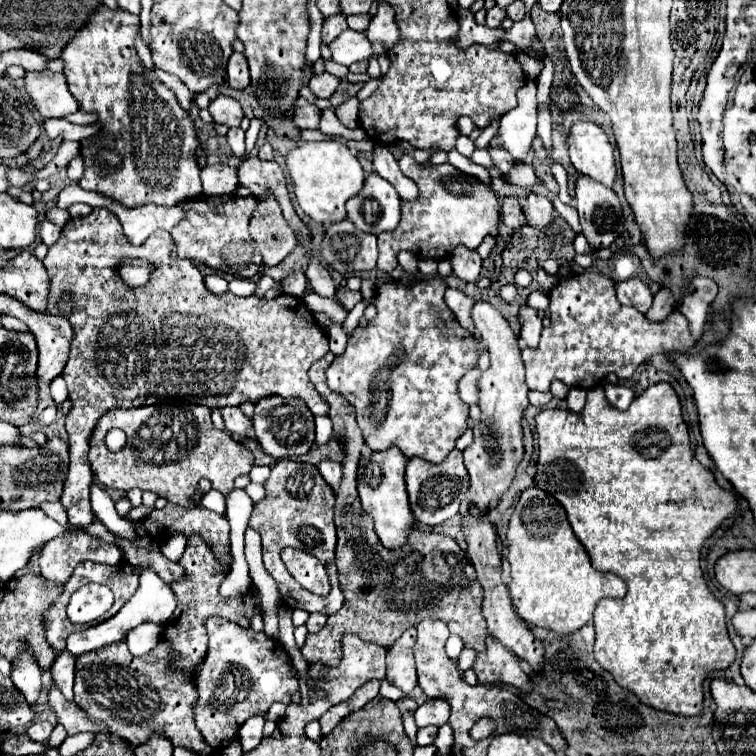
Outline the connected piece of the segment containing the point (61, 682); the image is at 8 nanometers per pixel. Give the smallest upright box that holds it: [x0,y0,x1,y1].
[51,650,75,700]

